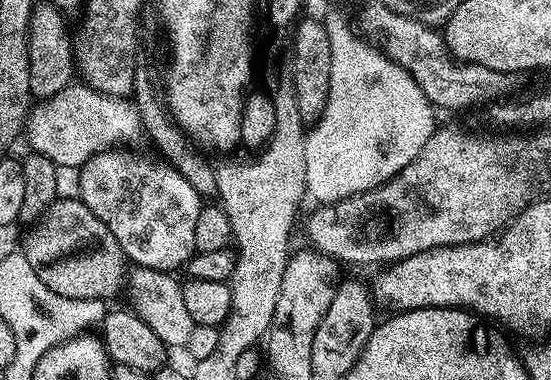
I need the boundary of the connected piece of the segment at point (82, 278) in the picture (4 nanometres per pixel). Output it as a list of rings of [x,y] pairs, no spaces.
[[[60,198],[54,202],[48,211],[42,216],[39,223],[34,226],[31,237],[23,246],[23,252],[27,263],[35,267],[35,271],[55,291],[64,297],[74,297],[84,301],[104,301],[108,302],[109,297],[113,297],[121,288],[126,288],[127,271],[125,275],[125,265],[127,258],[115,236],[107,229],[106,224],[91,213],[84,203],[76,198]]]

